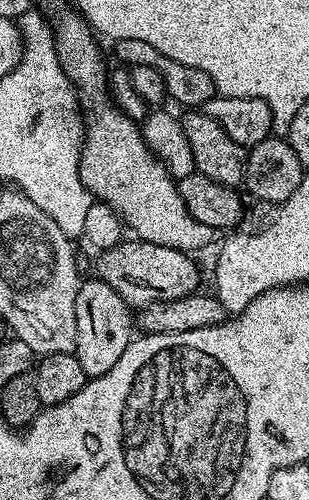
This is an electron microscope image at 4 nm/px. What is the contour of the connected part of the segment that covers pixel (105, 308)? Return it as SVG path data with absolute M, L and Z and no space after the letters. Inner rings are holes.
M92 277L80 284L75 297L75 321L77 322L77 346L75 354L83 365L86 377L96 377L109 371L123 349L135 338L135 315L128 303L111 285L104 283L100 277Z

